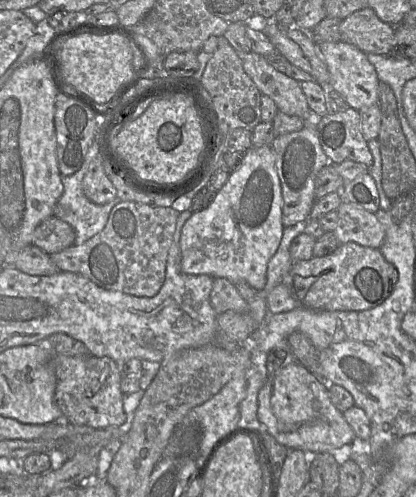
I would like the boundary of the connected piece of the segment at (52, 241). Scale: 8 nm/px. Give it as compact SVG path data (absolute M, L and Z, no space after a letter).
M50 216L34 230L32 245L46 254L60 252L75 242L75 231L71 225L58 217Z

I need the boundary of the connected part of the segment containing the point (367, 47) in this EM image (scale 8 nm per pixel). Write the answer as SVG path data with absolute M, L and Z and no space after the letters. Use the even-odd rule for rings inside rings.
M370 7L344 18L340 23L340 39L366 54L388 55L393 46L396 26L383 22Z

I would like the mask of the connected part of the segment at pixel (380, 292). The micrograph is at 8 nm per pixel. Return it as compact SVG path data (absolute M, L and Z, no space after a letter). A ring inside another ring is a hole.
M354 242L340 244L335 251L323 257L312 257L309 260L299 261L292 264L287 280L281 284L286 284L290 289L294 299L298 302L299 307L310 309L313 311L364 311L380 305L392 293L394 286L398 280L398 271L389 263L381 254L379 249L361 246Z

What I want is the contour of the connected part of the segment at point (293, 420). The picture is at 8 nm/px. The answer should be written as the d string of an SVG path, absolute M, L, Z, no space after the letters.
M293 358L277 373L268 378L258 393L258 418L266 431L280 444L289 449L301 449L306 453L341 452L355 438L352 427L332 403L328 383L324 377L317 377Z

